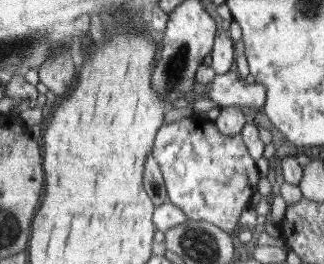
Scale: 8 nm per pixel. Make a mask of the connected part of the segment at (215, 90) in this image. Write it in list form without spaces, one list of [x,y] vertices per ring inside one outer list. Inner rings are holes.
[[[229,71],[224,75],[215,75],[214,81],[207,86],[199,87],[200,97],[210,98],[219,108],[240,107],[255,112],[264,109],[267,88],[260,83],[249,84],[243,81],[243,76]]]

